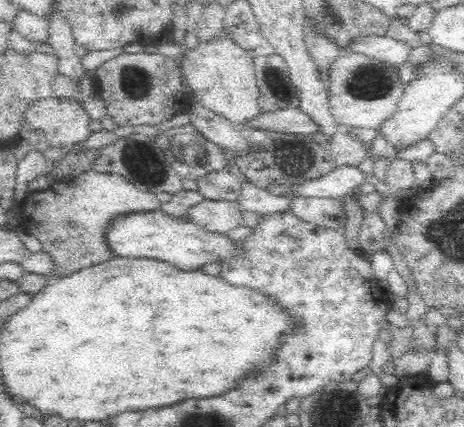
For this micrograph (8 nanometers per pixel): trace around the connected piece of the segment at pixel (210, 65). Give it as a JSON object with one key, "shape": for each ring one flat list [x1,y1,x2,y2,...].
{"shape":[[216,38,210,44,199,46,186,53,183,60,184,86,190,91,191,100,214,114,236,125,238,129,251,127,250,124,259,122,264,111,258,104,260,88,254,67,254,58,239,48,230,38]]}

